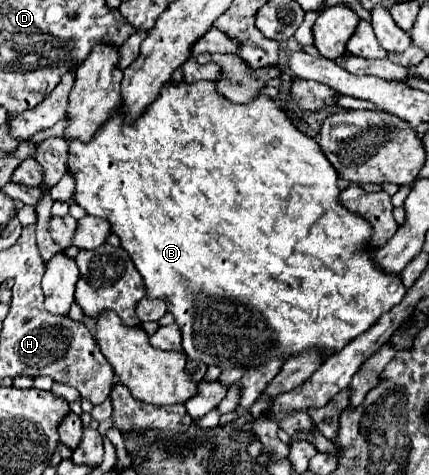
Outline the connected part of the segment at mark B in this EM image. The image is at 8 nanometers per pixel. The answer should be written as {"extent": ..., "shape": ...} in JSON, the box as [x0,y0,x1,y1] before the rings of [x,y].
{"extent":[67,81,405,369],"shape":[[[169,81],[165,83],[161,95],[135,123],[125,123],[121,113],[117,113],[103,125],[103,129],[95,133],[95,139],[89,143],[79,143],[77,139],[71,141],[67,167],[77,183],[73,201],[79,203],[89,215],[109,219],[111,231],[121,237],[121,247],[131,255],[137,271],[145,281],[147,297],[163,299],[167,303],[167,311],[173,313],[175,323],[181,327],[183,351],[189,359],[203,361],[205,365],[217,365],[219,369],[249,369],[251,365],[265,363],[267,359],[289,359],[309,349],[317,349],[317,353],[323,357],[329,357],[371,329],[377,319],[393,305],[397,305],[405,295],[401,277],[395,273],[385,273],[371,259],[371,223],[367,223],[363,215],[357,215],[339,203],[339,175],[319,149],[319,143],[313,137],[303,135],[291,123],[287,113],[267,95],[259,95],[259,99],[253,103],[237,105],[213,91],[213,81]]]}

